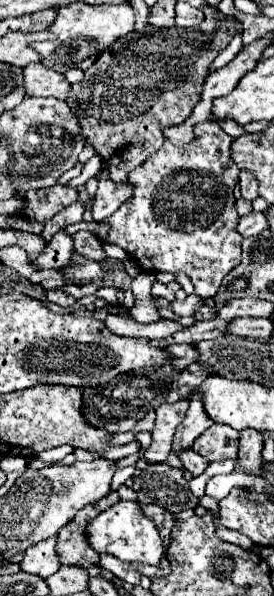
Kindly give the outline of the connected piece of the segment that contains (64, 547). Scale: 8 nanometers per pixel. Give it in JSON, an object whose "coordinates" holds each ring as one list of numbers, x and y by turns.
{"coordinates":[[109,493,105,499,101,499,95,505,89,505,77,513,77,519,67,523,59,535,57,535,57,555,61,565,77,565,89,571,91,577,99,575,101,565,99,565,99,555,89,549,89,543,85,541,85,525,95,517,97,513,109,509,119,501,117,493]]}

